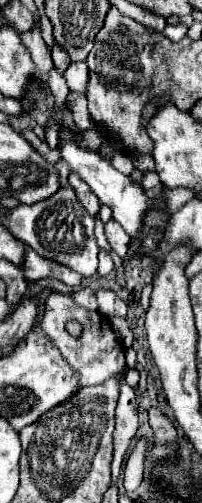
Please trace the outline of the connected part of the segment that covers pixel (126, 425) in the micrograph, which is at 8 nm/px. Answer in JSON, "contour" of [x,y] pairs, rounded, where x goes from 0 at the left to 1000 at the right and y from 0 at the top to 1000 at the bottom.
{"contour":[[[604,744],[594,763],[594,791],[574,807],[574,855],[564,855],[564,954],[584,954],[604,918],[624,911],[644,875],[663,871],[683,851],[683,807],[673,807],[673,783],[624,763]]]}

